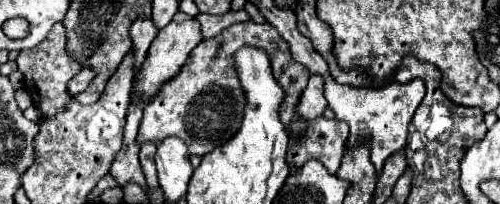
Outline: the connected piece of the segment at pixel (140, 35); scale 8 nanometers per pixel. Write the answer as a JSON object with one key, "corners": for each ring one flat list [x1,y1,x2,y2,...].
{"corners":[[136,18,136,22,130,26,130,36,132,36,132,46,134,46,134,68,138,70,140,64,144,62,144,56,148,52,150,42,156,38,158,28,150,18]]}

